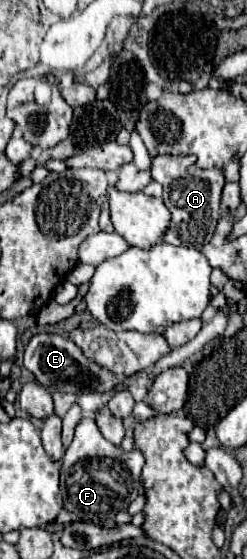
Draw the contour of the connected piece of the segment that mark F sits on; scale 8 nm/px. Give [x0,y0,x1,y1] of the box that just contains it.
[61,417,145,527]

